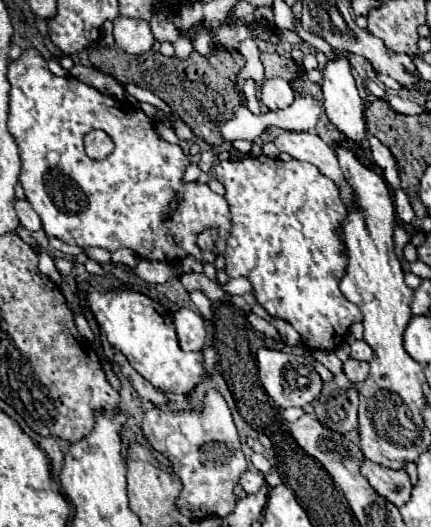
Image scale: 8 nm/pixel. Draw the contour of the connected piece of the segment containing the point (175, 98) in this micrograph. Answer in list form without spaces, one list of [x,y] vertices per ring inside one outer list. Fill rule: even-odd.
[[[94,43],[88,47],[88,57],[96,69],[122,83],[134,83],[142,89],[158,95],[190,129],[196,137],[204,139],[208,145],[222,145],[220,125],[234,117],[240,107],[240,99],[234,91],[234,79],[238,69],[244,67],[244,57],[236,51],[224,51],[224,47],[214,47],[208,57],[192,51],[186,59],[164,57],[162,53],[148,55],[128,55],[116,45],[102,47]]]

